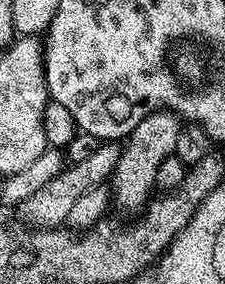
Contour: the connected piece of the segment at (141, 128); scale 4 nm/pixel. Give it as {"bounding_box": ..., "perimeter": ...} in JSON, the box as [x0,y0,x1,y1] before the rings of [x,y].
{"bounding_box":[109,110,180,212],"perimeter":[[[166,110],[149,114],[141,118],[141,122],[137,122],[137,126],[125,138],[122,145],[123,153],[109,181],[111,198],[115,206],[137,212],[150,201],[154,193],[158,167],[165,159],[175,155],[180,127],[179,117],[174,112]]]}

